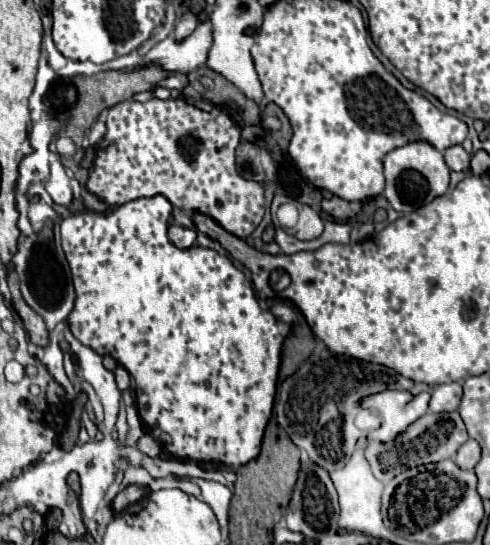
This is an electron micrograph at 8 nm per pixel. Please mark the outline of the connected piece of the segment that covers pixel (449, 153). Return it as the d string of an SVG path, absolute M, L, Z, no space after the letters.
M456 144L456 146L450 146L444 150L444 160L450 170L460 172L460 170L470 170L472 156L460 144Z

